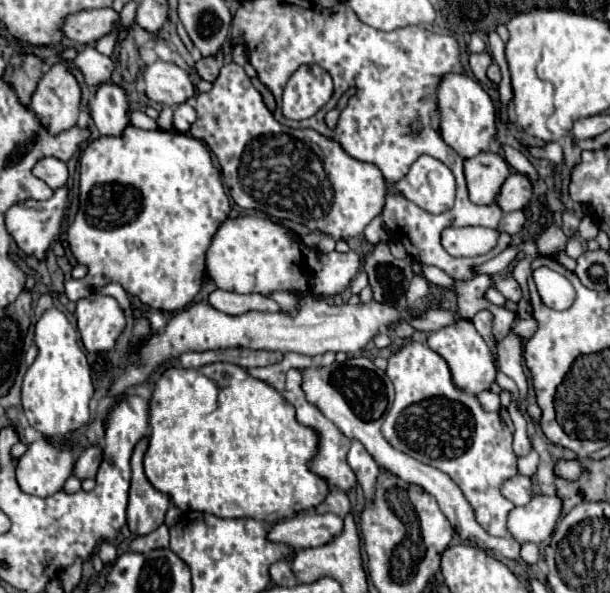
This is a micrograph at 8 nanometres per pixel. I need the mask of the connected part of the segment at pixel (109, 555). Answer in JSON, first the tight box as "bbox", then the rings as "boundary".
{"bbox":[99,541,117,565],"boundary":[[[103,541],[103,543],[99,545],[99,557],[101,557],[101,561],[103,561],[105,565],[113,563],[113,561],[117,559],[117,551],[115,551],[115,545],[113,545],[113,543],[109,543],[109,541]]]}

